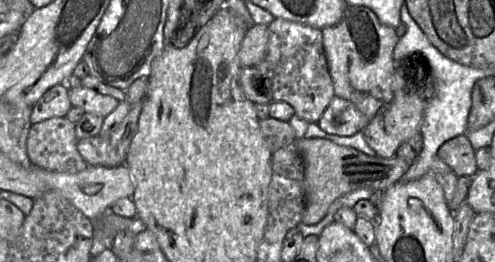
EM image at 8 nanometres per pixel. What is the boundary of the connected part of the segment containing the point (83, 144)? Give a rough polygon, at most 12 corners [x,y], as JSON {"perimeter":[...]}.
{"perimeter":[[110,137],[78,139],[77,150],[88,165],[114,167],[126,158]]}

